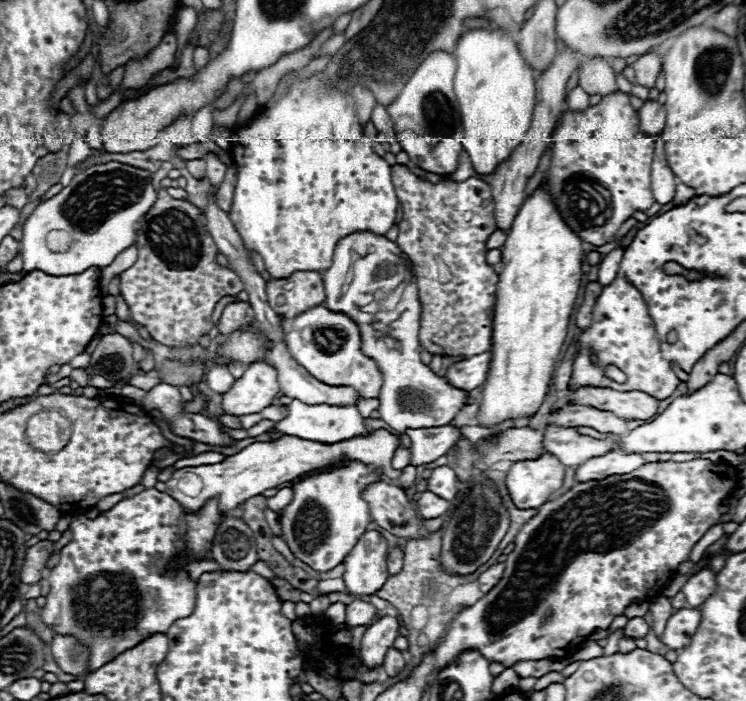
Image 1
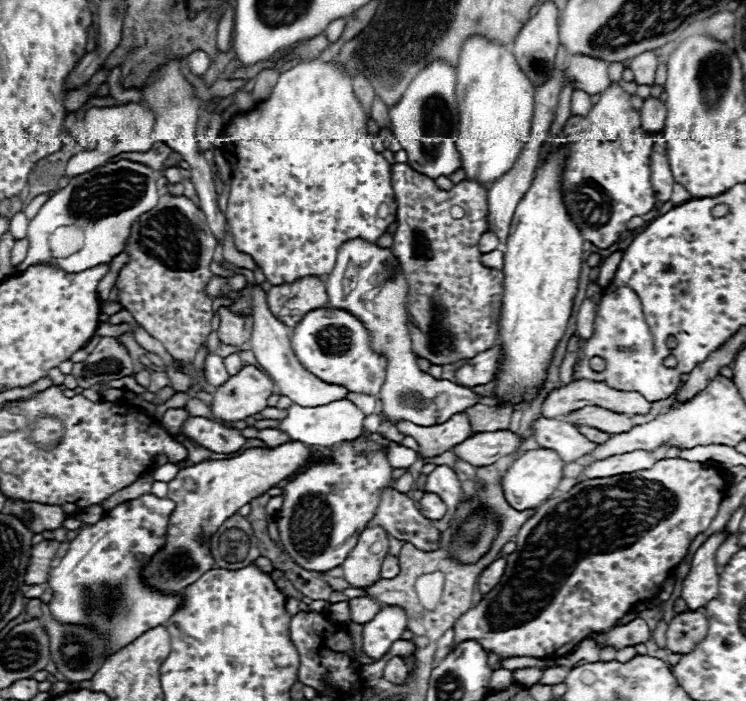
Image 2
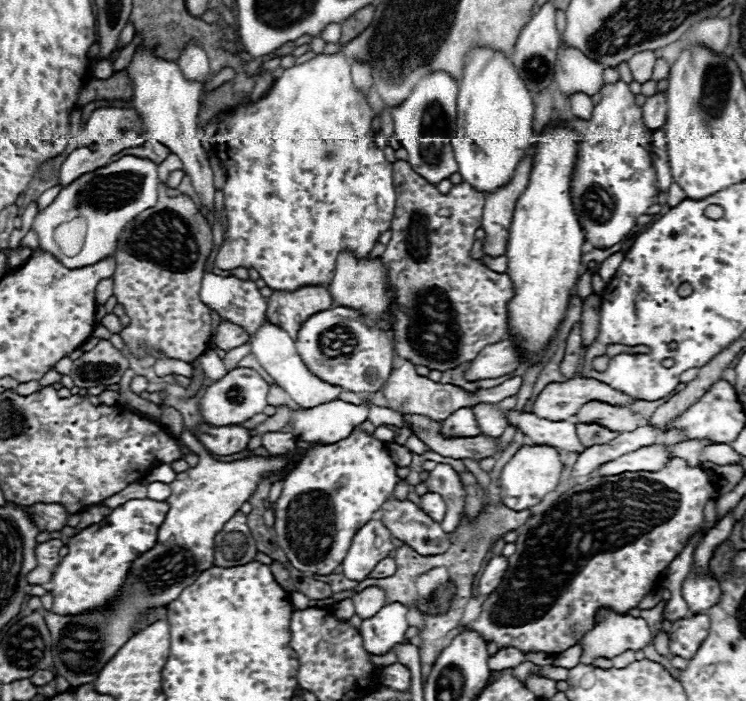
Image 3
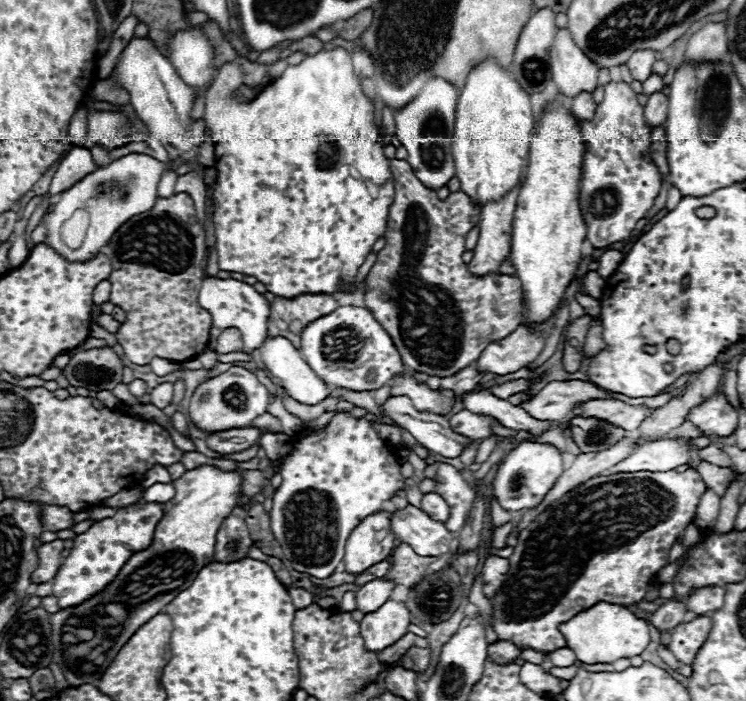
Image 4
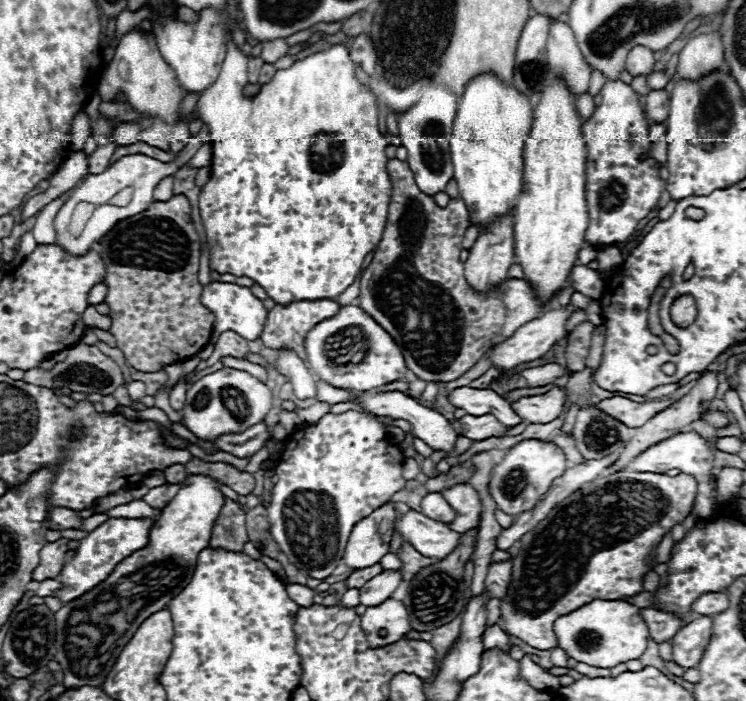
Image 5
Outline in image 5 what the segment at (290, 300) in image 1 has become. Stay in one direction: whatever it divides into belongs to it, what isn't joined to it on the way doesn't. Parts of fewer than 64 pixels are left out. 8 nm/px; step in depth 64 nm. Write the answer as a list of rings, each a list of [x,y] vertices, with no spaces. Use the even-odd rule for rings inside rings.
[[[300,300],[288,306],[276,304],[268,312],[268,320],[260,340],[268,348],[288,346],[306,362],[304,338],[308,330],[318,322],[334,316],[338,310],[340,306],[334,300]]]

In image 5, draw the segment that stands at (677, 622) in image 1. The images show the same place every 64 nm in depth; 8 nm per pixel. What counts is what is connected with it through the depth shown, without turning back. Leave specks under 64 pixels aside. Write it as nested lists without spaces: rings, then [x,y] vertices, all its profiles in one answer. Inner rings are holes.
[[[702,616],[682,626],[672,638],[672,658],[682,668],[696,668],[712,636],[712,618]]]

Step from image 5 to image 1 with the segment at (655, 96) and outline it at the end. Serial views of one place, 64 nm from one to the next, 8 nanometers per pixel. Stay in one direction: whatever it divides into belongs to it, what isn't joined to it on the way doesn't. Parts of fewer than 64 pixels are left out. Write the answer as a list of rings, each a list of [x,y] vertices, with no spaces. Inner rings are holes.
[[[648,100],[644,102],[644,106],[638,110],[638,118],[640,118],[640,128],[644,136],[660,136],[660,132],[664,130],[664,122],[666,122],[666,110],[662,104]]]

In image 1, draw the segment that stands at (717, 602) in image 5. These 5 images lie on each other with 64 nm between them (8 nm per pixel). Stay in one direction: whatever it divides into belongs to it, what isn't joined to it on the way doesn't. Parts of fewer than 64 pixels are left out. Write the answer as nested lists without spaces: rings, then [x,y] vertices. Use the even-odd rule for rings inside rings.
[[[704,568],[696,572],[684,586],[682,592],[692,608],[698,608],[708,596],[712,596],[716,590],[716,574],[710,572],[710,568]]]

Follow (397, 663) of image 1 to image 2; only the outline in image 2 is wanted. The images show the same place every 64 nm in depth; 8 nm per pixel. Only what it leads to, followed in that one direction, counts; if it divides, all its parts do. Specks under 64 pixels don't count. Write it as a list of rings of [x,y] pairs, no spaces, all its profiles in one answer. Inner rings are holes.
[[[392,656],[384,666],[384,678],[390,682],[402,682],[408,674],[408,666],[400,656]]]

